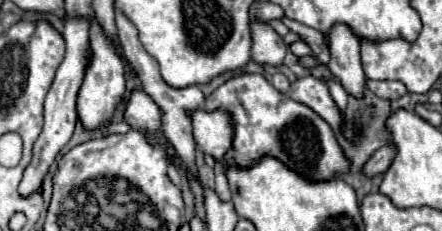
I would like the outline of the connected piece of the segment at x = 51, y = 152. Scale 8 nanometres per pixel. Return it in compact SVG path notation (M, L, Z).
M67 17L65 21L65 31L63 31L63 39L65 39L65 59L57 69L57 75L53 79L53 85L45 97L45 127L43 133L39 135L35 147L33 147L33 161L31 167L25 169L23 173L23 181L19 185L19 193L21 195L31 195L33 191L41 189L41 183L49 171L49 165L55 161L57 153L67 145L67 141L73 135L75 123L77 123L77 109L75 109L75 99L79 93L79 87L83 83L85 71L89 67L91 61L91 51L89 51L89 29L91 29L91 21L87 17Z

